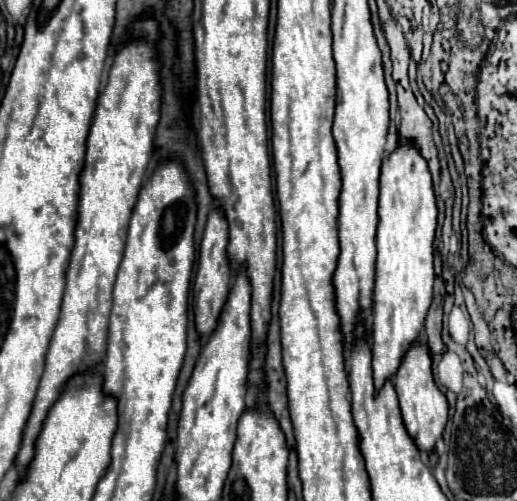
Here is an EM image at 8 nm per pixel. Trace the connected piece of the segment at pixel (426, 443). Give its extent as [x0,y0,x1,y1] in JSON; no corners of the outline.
[393,339,447,451]

